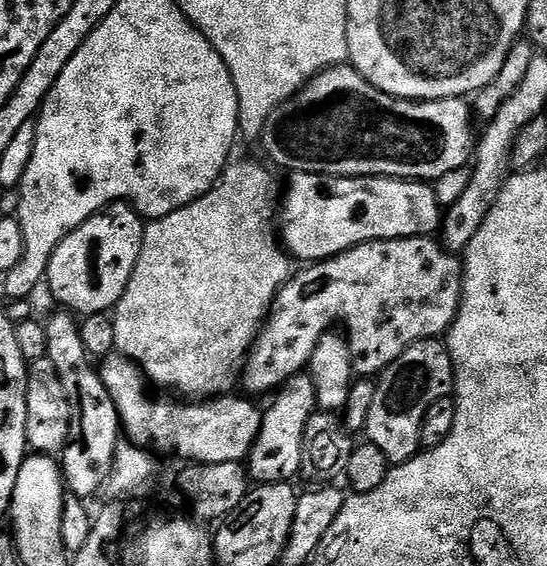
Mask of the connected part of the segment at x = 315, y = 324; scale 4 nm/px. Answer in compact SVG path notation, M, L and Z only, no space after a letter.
M426 236L365 242L304 268L307 268L304 272L296 271L275 295L275 303L271 305L259 335L255 337L245 363L248 393L274 393L282 389L310 365L317 344L339 323L344 324L342 327L350 339L351 355L357 361L358 375L371 378L382 374L418 340L442 337L455 323L459 304L463 300L463 265L460 257L444 248L438 239Z

